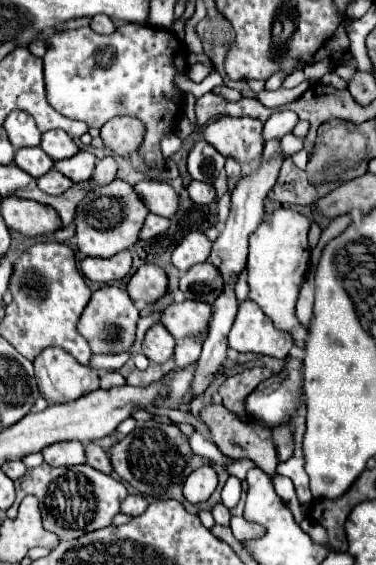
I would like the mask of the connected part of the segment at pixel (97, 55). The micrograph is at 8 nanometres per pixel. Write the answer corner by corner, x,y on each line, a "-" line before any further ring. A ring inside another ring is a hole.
123,24
113,34
95,34
91,28
77,28
65,32
51,32
43,36
47,40
45,52
45,86
49,104
71,120
81,120
89,128
99,128
115,116
131,116
145,124
145,138
139,148
139,156
147,168
163,170
167,158
161,152
161,138
171,134
177,122
185,116
185,94
177,88
175,78
187,70
187,46
171,30

